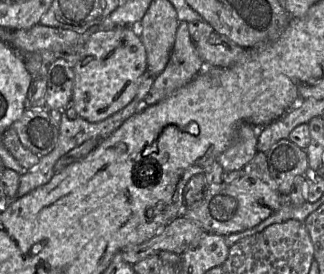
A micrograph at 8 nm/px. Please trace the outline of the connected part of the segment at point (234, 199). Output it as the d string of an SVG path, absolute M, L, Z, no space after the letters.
M258 151L242 170L242 177L232 183L222 181L208 186L204 199L188 208L185 206L182 216L196 222L207 233L227 236L252 228L279 210L284 197L270 175L266 154Z

